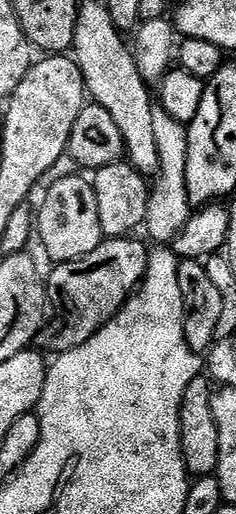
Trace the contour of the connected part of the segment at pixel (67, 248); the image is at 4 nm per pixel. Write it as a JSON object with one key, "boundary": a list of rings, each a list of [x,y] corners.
{"boundary":[[[59,176],[47,188],[37,208],[37,240],[43,243],[43,252],[52,265],[85,258],[97,250],[104,240],[101,217],[97,215],[97,194],[94,183],[83,176]]]}

